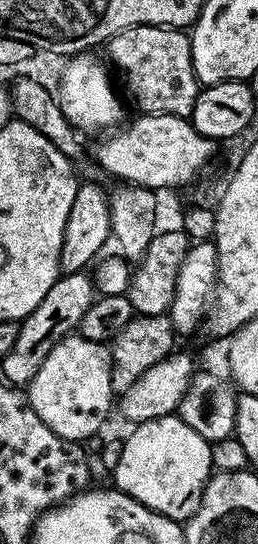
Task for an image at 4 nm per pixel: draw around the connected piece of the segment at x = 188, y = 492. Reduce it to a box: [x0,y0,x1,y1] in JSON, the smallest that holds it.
[112,414,212,521]

